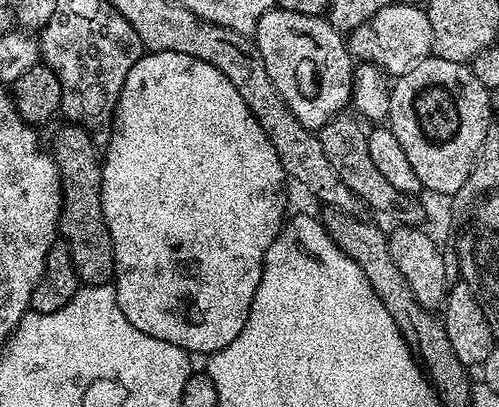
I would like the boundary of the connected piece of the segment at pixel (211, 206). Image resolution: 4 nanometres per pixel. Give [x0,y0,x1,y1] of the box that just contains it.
[101,51,287,354]

